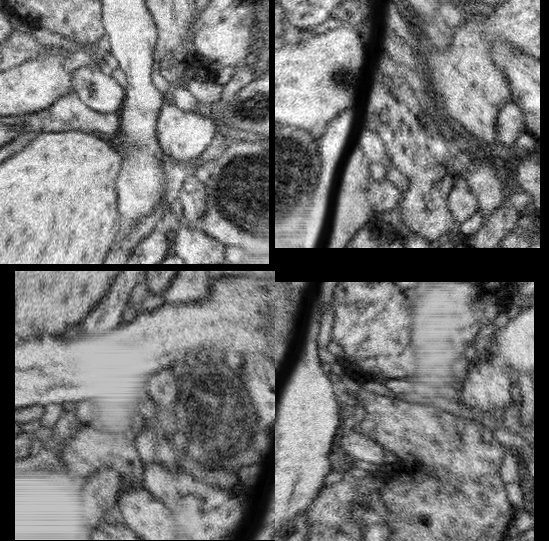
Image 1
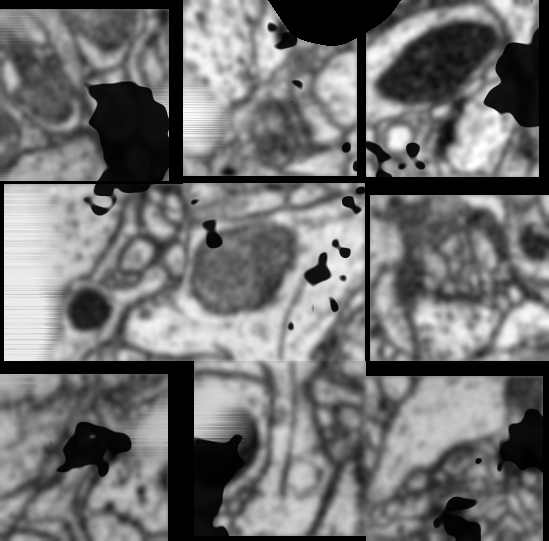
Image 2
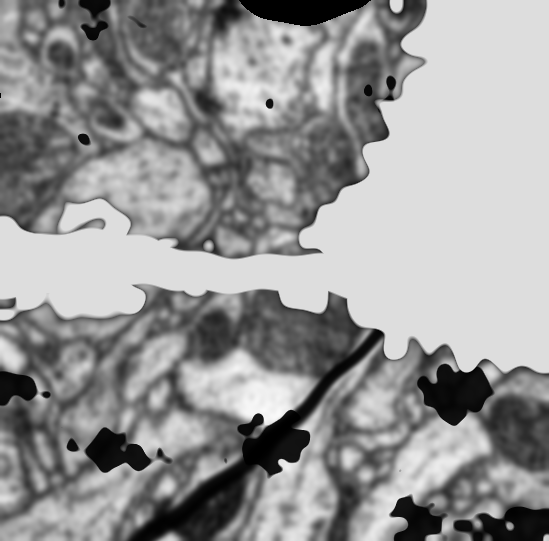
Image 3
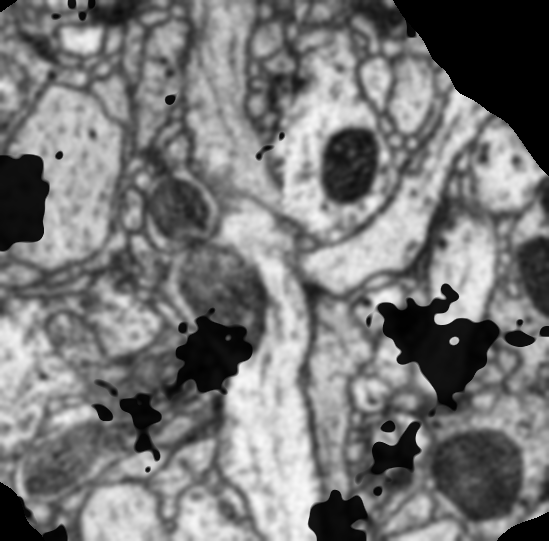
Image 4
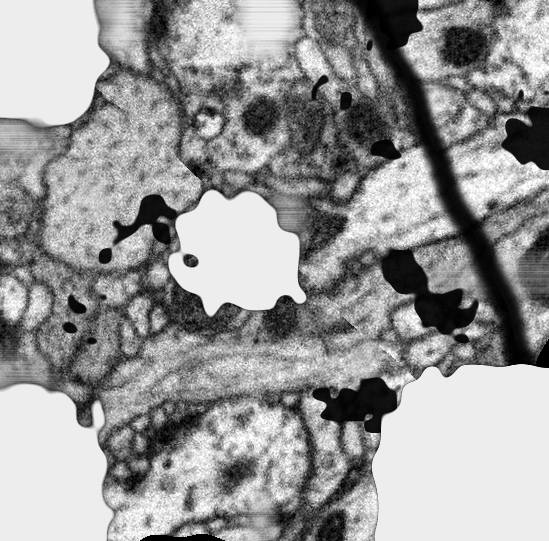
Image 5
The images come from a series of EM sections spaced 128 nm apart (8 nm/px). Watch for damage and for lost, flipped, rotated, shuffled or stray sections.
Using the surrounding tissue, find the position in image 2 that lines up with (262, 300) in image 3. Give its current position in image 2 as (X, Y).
(206, 253)

